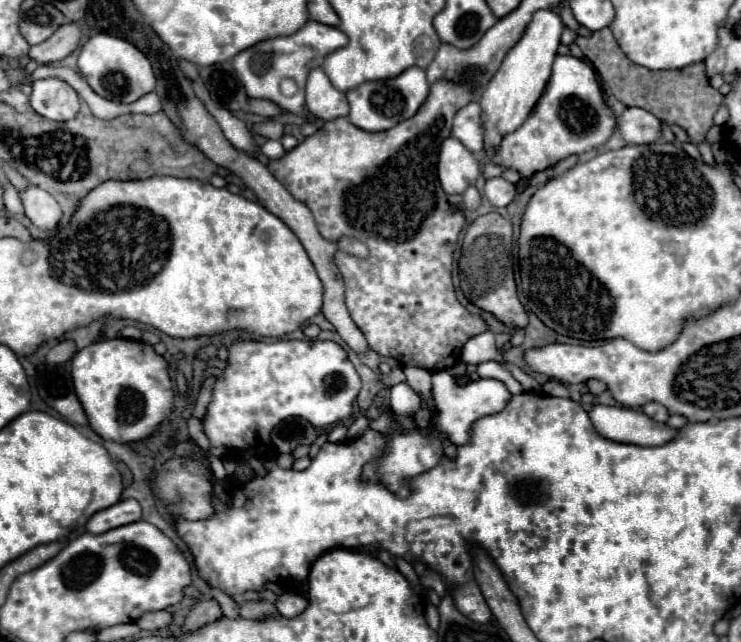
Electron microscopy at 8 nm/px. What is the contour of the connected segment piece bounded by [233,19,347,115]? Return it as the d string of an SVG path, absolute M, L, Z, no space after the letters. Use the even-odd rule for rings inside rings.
M307 21L297 33L287 35L287 37L275 37L275 39L265 39L259 41L257 45L241 51L233 59L233 69L237 77L241 79L245 91L253 99L271 99L275 101L283 111L301 115L303 105L305 105L305 81L311 69L321 67L323 59L333 53L335 49L341 49L347 45L347 35L343 35L341 29L337 27L327 27L323 23ZM283 79L293 79L297 83L297 93L287 97L281 91L281 81Z

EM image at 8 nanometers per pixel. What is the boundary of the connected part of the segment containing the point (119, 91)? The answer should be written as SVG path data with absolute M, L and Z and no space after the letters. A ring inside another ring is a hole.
M97 33L89 37L89 41L81 47L77 65L91 89L109 101L133 103L155 89L155 73L149 59L133 43L111 37L107 33Z

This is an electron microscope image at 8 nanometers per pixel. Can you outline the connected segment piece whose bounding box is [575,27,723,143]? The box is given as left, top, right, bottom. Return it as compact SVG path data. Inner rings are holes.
M599 29L593 31L589 37L577 37L575 43L581 47L583 55L595 65L599 71L599 77L607 83L611 93L627 107L641 107L647 109L649 113L657 115L663 123L669 125L679 125L685 129L685 133L691 137L693 143L701 143L705 139L707 129L713 125L713 115L719 109L723 95L711 87L707 71L705 71L705 61L703 63L693 63L683 69L675 71L651 71L645 67L639 67L627 59L615 43L615 37L611 35L611 29ZM675 103L683 103L683 115L675 115L669 109L675 107Z

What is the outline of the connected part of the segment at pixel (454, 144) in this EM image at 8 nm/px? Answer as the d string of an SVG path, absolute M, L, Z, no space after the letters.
M449 137L441 145L437 175L447 195L463 193L469 185L475 185L481 175L479 161L471 151L467 151L455 137Z

